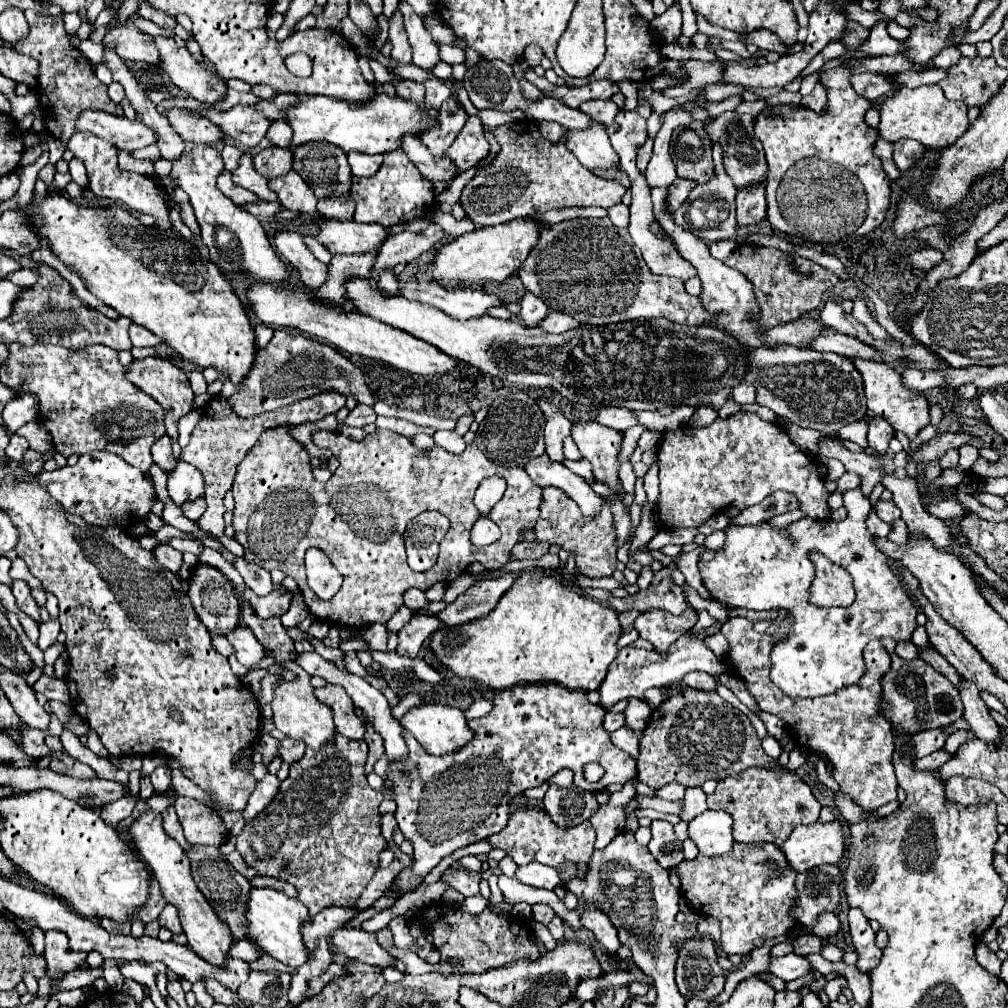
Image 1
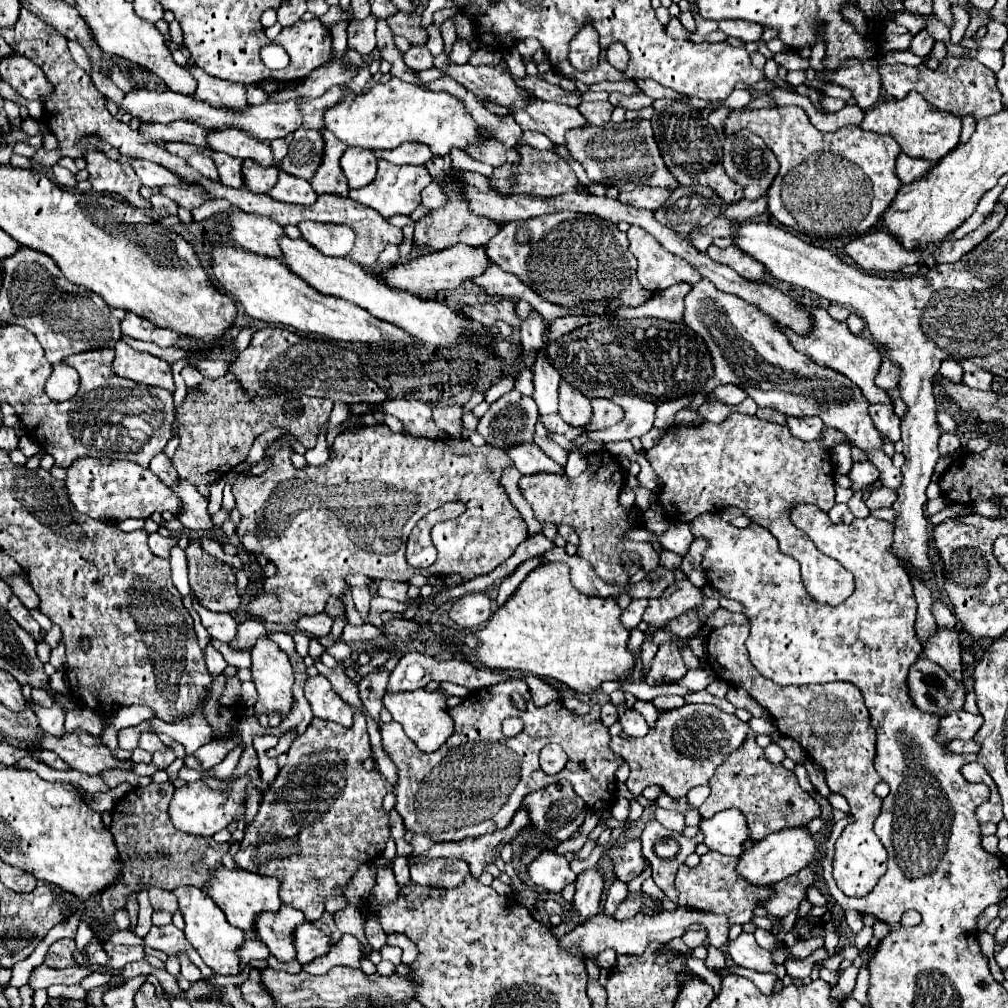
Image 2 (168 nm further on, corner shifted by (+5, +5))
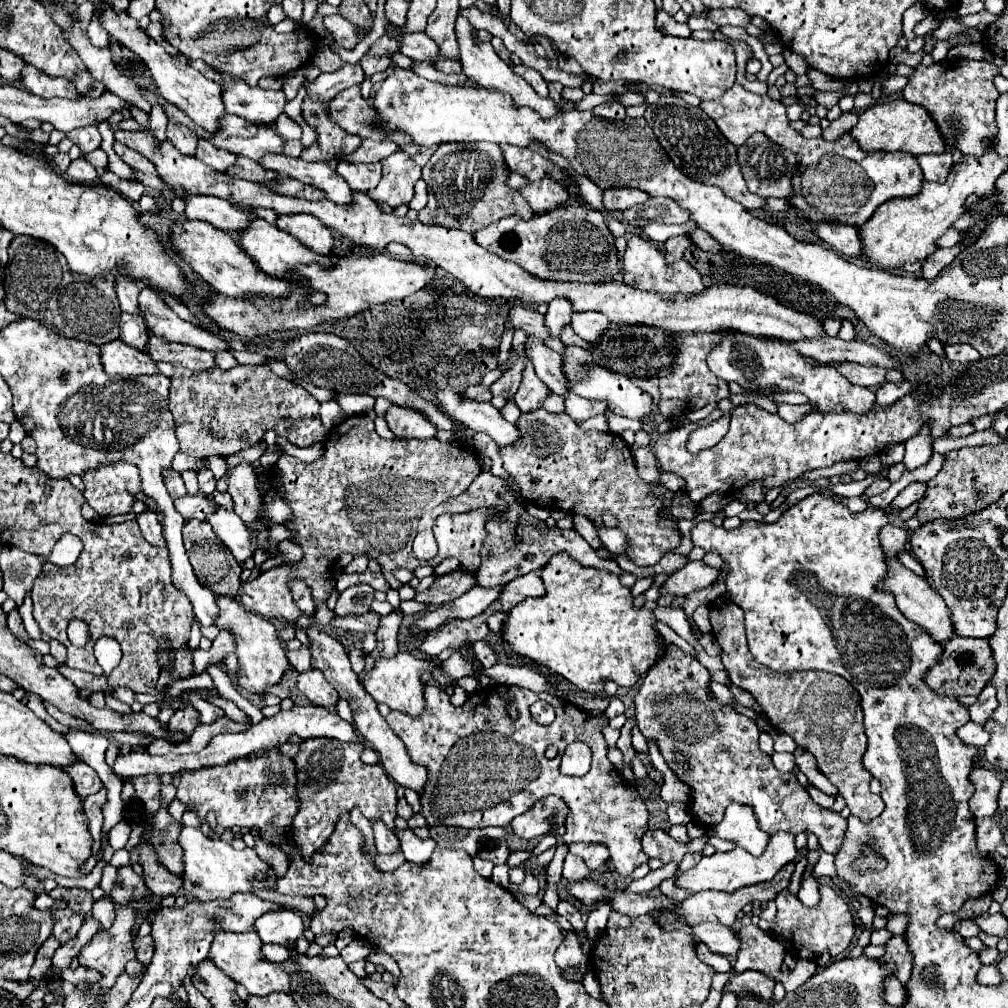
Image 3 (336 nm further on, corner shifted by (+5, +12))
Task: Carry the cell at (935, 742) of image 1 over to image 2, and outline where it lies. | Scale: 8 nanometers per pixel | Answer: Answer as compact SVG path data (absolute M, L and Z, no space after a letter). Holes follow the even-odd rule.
M957 711L955 715L943 717L937 729L935 739L937 741L953 741L953 739L971 739L977 729L981 727L983 719L979 715L967 713L967 711Z

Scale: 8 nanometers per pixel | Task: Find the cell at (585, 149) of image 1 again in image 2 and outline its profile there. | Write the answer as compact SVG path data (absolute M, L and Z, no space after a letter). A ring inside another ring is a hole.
M541 99L527 107L527 111L513 113L513 117L523 131L539 131L555 145L565 145L567 131L589 125L575 107L563 107L559 103L547 103Z

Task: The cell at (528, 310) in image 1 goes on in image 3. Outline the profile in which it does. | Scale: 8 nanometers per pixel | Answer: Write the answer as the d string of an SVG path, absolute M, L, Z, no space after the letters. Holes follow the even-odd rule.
M533 370L533 380L525 378L521 382L517 394L513 396L513 402L521 412L529 412L529 410L541 408L541 400L545 400L547 394L549 394L549 388L535 376L535 370Z

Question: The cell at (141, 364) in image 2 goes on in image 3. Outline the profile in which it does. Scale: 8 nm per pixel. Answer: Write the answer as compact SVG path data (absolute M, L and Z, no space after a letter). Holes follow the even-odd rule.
M113 340L103 346L101 364L109 376L139 376L139 374L155 374L157 366L151 362L147 352L139 352L137 348L127 346L123 340Z

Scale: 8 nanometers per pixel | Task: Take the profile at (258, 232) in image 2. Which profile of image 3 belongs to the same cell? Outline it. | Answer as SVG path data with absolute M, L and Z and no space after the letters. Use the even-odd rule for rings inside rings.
M175 186L173 194L185 200L185 216L189 220L209 222L223 232L239 232L253 220L253 216L235 210L227 200L219 200L217 196L187 194L183 186Z

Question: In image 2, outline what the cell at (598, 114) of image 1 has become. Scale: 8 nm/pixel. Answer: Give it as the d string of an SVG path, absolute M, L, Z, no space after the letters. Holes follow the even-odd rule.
M593 101L593 103L581 103L577 107L581 111L581 115L591 123L591 125L605 125L611 119L613 113L613 105L609 101Z

